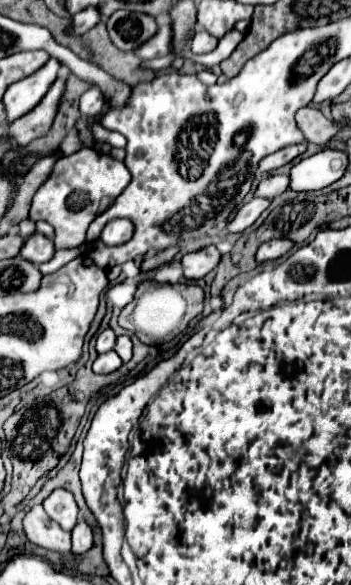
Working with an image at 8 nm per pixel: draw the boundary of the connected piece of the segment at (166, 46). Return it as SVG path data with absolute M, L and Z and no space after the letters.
M164 25L156 31L154 37L150 37L148 41L144 41L140 47L134 49L134 55L138 55L140 59L154 59L154 57L162 57L170 53L170 41L172 41L172 27Z

